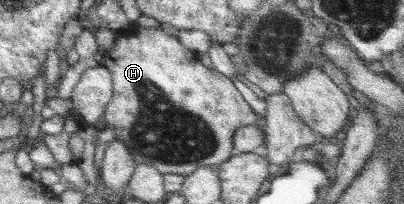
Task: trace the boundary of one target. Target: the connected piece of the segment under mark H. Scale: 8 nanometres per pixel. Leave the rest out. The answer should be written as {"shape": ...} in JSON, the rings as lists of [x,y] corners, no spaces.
{"shape":[[[140,28],[130,36],[118,38],[109,52],[101,52],[104,67],[113,78],[113,95],[106,105],[106,128],[114,130],[115,139],[126,145],[135,164],[153,166],[162,174],[186,176],[200,166],[215,166],[234,154],[233,138],[240,127],[260,123],[261,118],[244,101],[232,81],[214,69],[206,68],[199,55],[184,47],[162,29]]]}

